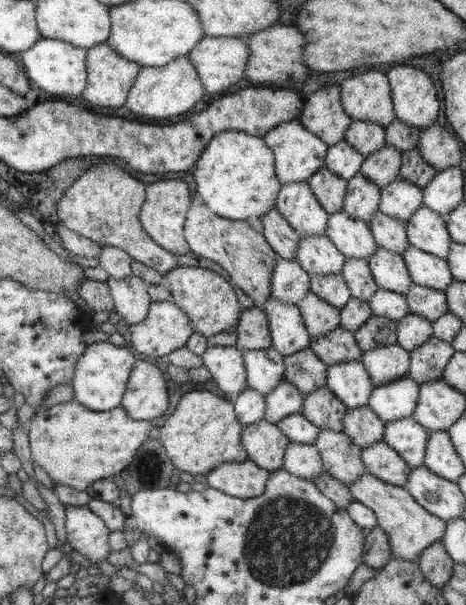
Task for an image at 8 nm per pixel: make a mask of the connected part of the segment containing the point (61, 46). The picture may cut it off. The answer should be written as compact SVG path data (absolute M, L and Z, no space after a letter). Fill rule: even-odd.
M40 38L30 49L16 56L23 71L32 83L52 95L82 95L88 85L88 71L86 67L87 49L76 47L61 39Z

